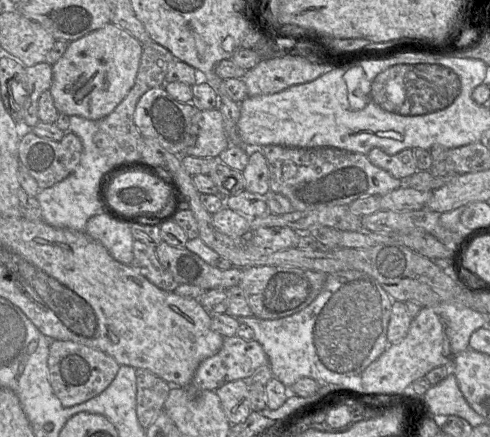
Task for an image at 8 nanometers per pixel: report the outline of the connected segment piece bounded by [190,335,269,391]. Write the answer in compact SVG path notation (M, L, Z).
M237 335L224 337L221 349L215 355L206 358L199 364L190 385L198 390L215 391L225 383L231 381L239 379L249 381L258 368L268 364L269 359L258 341L244 340Z

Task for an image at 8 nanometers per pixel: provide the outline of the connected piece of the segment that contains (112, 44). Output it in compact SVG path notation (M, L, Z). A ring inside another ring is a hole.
M111 22L69 42L63 56L52 65L53 80L49 90L58 113L80 116L94 121L100 121L109 115L133 87L142 52L143 46L135 37Z

